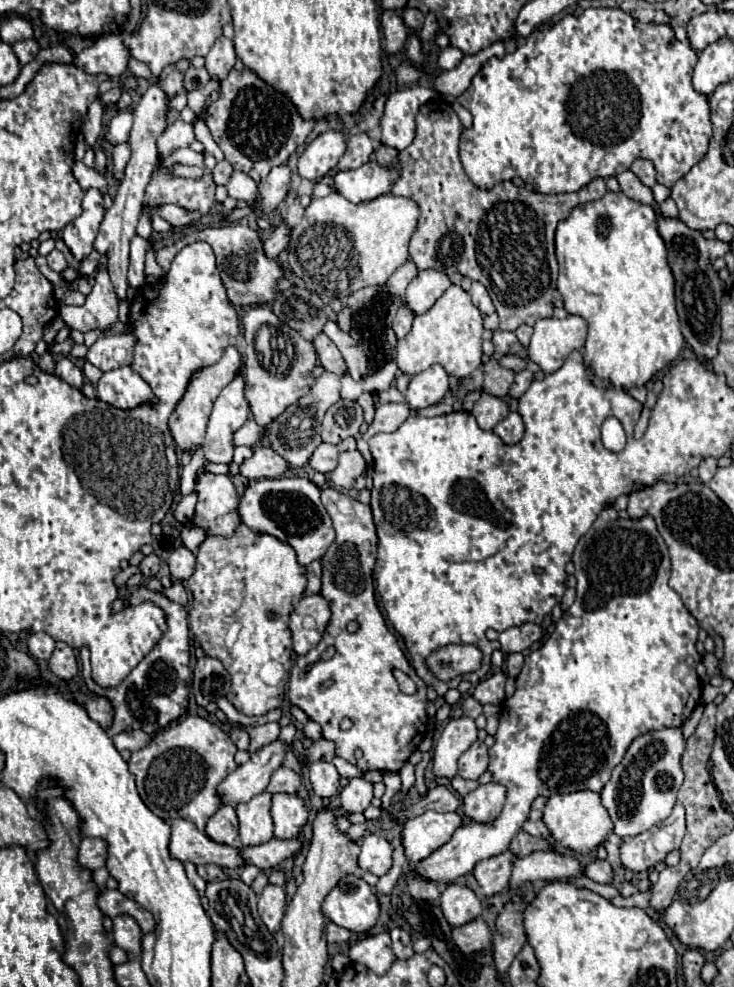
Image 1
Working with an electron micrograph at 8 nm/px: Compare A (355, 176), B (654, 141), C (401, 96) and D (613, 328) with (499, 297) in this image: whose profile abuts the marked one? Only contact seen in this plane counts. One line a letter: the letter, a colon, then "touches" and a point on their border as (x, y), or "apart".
A: touches (381, 165)
B: touches (466, 172)
C: touches (415, 128)
D: touches (578, 205)

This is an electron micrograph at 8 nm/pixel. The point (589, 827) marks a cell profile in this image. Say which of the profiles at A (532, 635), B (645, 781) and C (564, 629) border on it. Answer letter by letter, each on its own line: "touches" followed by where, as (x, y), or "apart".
A: apart
B: touches (607, 810)
C: touches (573, 791)

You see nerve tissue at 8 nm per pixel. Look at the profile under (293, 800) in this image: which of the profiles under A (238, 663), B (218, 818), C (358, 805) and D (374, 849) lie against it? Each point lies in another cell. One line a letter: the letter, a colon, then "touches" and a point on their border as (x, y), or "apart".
A: apart
B: apart
C: apart
D: apart

